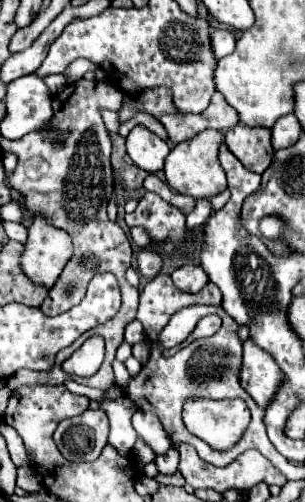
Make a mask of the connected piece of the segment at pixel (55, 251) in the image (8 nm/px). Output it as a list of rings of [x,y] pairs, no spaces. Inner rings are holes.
[[[37,217],[29,227],[25,251],[21,255],[21,269],[31,283],[51,289],[71,255],[73,245],[67,233],[43,223],[43,217]]]

